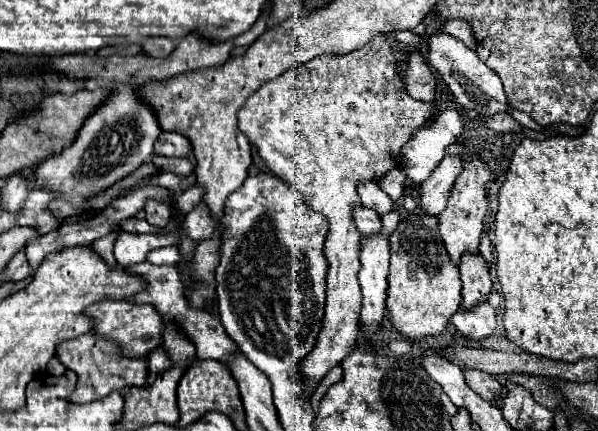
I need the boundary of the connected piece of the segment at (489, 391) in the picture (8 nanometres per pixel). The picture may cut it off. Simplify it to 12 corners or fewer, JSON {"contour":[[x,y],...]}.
{"contour":[[462,369],[466,383],[488,403],[500,405],[502,385],[480,369]]}

